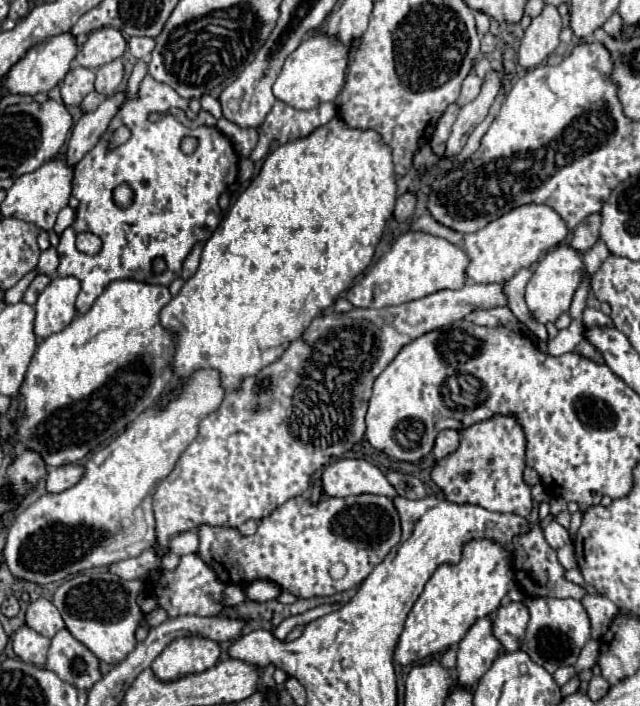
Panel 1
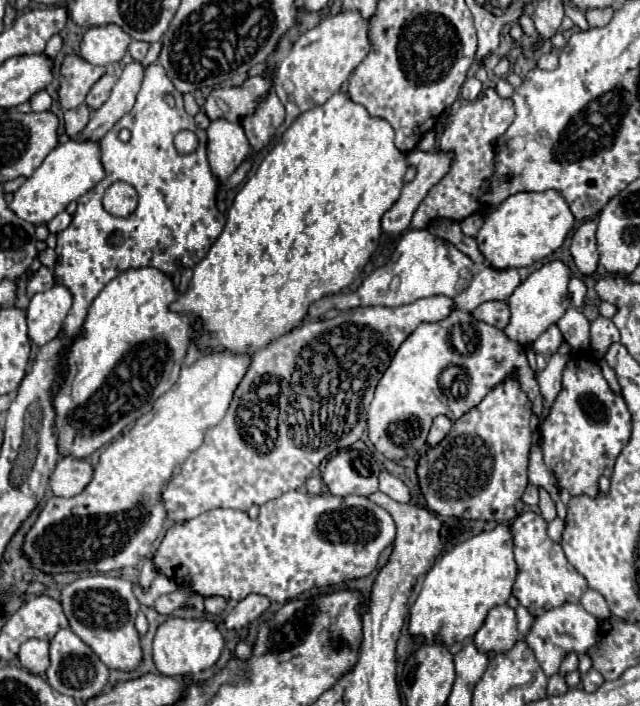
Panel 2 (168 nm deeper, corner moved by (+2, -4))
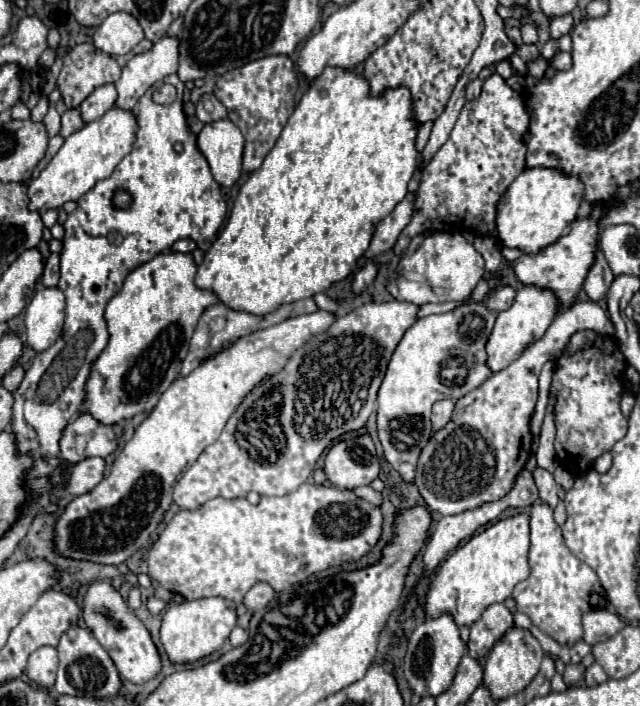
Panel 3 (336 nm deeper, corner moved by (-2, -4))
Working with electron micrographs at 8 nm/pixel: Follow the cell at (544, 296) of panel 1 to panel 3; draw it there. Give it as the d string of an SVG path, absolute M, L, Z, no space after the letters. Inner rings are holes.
M524 286L518 290L514 304L504 310L498 312L494 330L486 342L486 364L492 372L500 372L502 368L506 368L508 364L512 364L530 344L534 344L536 340L540 340L544 336L544 332L548 330L548 326L552 324L554 316L558 314L558 300L554 296L552 290L540 290L536 286Z

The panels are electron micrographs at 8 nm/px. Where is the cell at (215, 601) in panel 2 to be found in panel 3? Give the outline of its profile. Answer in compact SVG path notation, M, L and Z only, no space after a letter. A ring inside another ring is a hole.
M222 596L186 600L186 602L168 606L160 628L160 638L168 658L172 662L194 662L220 650L224 640L228 640L232 628L236 626L236 618L238 618L236 604Z

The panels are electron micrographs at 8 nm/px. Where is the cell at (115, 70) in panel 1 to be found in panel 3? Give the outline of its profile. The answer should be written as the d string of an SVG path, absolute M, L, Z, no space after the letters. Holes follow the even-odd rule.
M104 84L98 86L82 104L80 104L80 116L82 120L88 124L92 120L98 120L100 116L104 116L106 110L110 110L116 102L116 88L114 84Z

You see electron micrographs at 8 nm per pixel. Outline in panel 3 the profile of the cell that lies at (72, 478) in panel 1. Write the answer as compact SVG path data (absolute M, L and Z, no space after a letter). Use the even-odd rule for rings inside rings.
M86 458L78 464L74 464L68 470L68 488L66 490L74 496L90 492L104 478L104 470L106 470L104 458Z

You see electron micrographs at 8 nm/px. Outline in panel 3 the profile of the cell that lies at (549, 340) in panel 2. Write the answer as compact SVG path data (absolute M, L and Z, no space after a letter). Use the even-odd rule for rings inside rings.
M576 302L560 310L546 334L526 348L518 360L492 374L480 388L456 400L452 420L442 430L434 432L432 440L422 450L416 470L416 486L430 510L452 516L494 502L510 492L530 456L530 416L538 396L540 370L548 360L564 352L570 336L578 330L614 336L612 320L596 302Z

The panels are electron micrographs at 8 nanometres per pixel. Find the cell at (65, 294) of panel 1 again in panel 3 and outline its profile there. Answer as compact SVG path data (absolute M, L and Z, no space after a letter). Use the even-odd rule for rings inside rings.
M40 288L26 306L26 338L36 352L44 352L60 338L64 306L66 302L60 288Z

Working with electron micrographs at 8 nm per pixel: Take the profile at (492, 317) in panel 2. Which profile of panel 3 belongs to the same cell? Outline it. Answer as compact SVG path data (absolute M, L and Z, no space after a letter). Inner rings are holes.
M498 286L494 294L488 296L486 300L486 306L492 310L492 312L502 312L506 308L512 306L512 300L516 296L516 290L512 286Z

